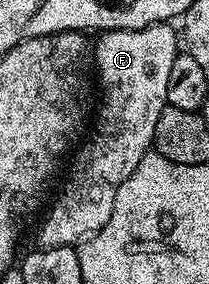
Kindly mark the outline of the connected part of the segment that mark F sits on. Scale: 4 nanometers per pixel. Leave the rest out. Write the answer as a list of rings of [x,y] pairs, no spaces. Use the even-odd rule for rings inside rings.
[[[170,23],[149,25],[136,31],[108,31],[101,34],[92,45],[92,61],[98,64],[98,77],[102,80],[102,106],[98,109],[98,118],[94,121],[94,134],[90,142],[78,153],[74,166],[65,174],[61,182],[62,194],[54,201],[50,214],[42,221],[38,229],[39,246],[51,249],[61,245],[77,246],[93,233],[98,233],[104,223],[108,223],[108,215],[112,215],[112,207],[116,203],[116,191],[128,175],[140,167],[140,159],[151,152],[156,131],[156,119],[166,110],[168,95],[168,74],[172,71],[172,63],[180,52],[180,37],[174,34],[175,26]]]

